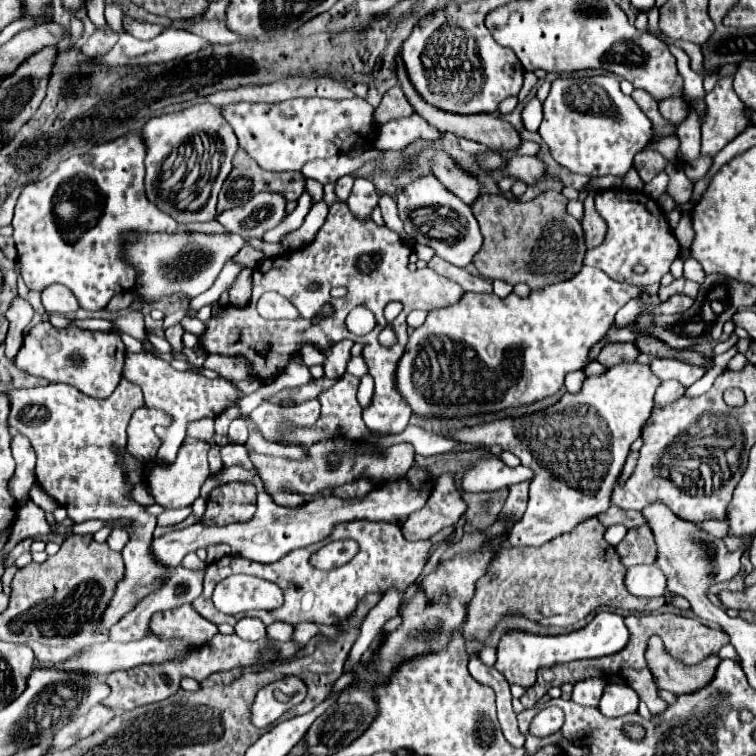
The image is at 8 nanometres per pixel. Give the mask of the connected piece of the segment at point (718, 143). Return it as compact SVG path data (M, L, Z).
M721 78L705 96L705 114L701 120L701 154L715 156L727 142L751 126L749 108L737 98L731 86L733 78Z

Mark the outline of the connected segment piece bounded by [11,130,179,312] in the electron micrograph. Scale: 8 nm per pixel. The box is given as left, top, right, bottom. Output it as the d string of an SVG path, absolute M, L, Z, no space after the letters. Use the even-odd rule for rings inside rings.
M141 130L129 132L125 136L119 136L111 142L93 146L93 152L71 156L65 162L59 164L59 168L29 186L23 188L13 216L13 240L17 244L17 262L21 265L21 276L25 284L33 290L43 290L49 284L63 284L67 286L75 298L79 300L79 306L83 310L103 310L111 296L119 292L129 292L135 282L135 270L121 262L121 232L125 230L137 230L137 232L175 232L179 226L173 218L157 210L153 202L149 202L145 194L145 146L143 146L143 134Z

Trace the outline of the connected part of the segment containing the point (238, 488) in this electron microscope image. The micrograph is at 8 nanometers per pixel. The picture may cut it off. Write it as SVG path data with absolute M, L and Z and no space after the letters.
M227 482L209 494L203 514L205 526L225 526L233 522L249 522L257 510L257 488L247 482Z

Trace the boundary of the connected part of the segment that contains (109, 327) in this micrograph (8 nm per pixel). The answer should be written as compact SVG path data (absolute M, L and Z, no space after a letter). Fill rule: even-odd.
M91 318L77 320L75 324L91 331L113 332L113 322L111 322L111 320Z

